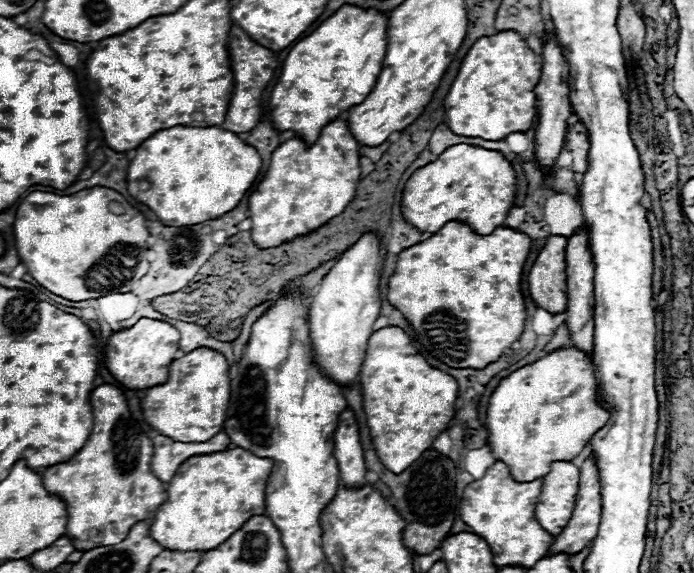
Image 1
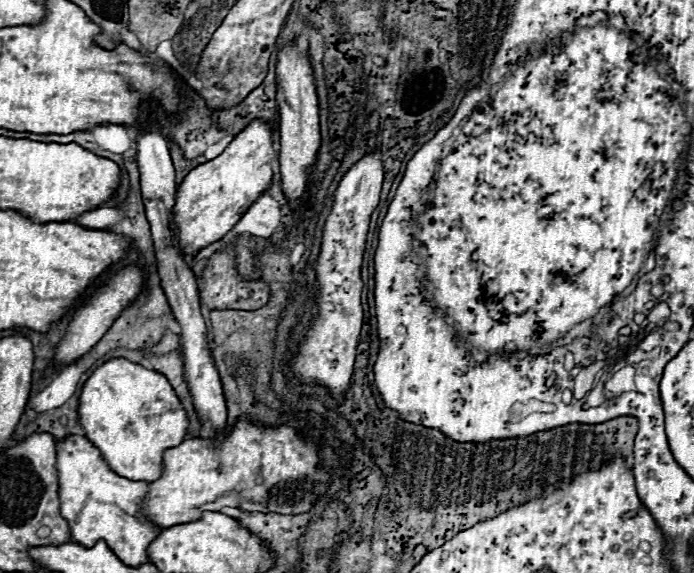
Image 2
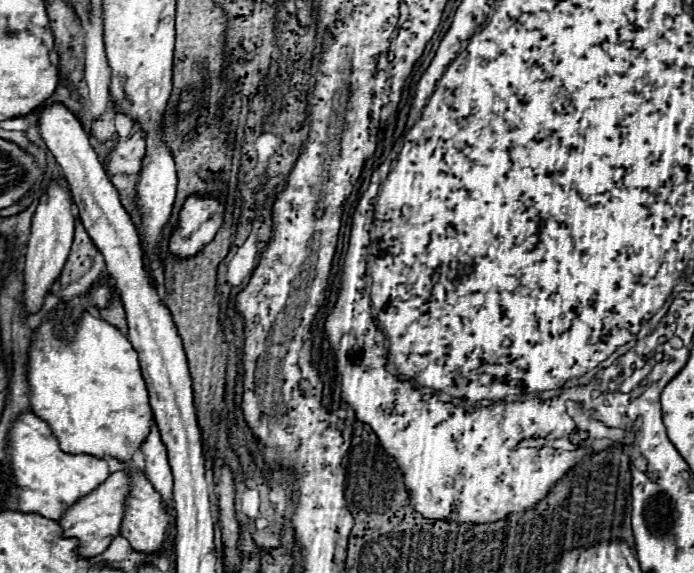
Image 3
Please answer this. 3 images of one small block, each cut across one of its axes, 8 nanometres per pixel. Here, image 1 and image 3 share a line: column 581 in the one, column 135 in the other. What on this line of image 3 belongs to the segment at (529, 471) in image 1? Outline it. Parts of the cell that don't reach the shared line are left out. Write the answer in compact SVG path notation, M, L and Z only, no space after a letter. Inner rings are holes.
M42 310L42 322L32 336L28 352L32 412L48 422L60 442L60 448L68 454L90 454L94 458L114 458L120 462L130 460L150 434L150 424L154 420L136 350L132 348L130 340L118 332L116 326L92 314L84 314L82 322L78 322L76 336L62 342L56 338L48 314L50 310Z

